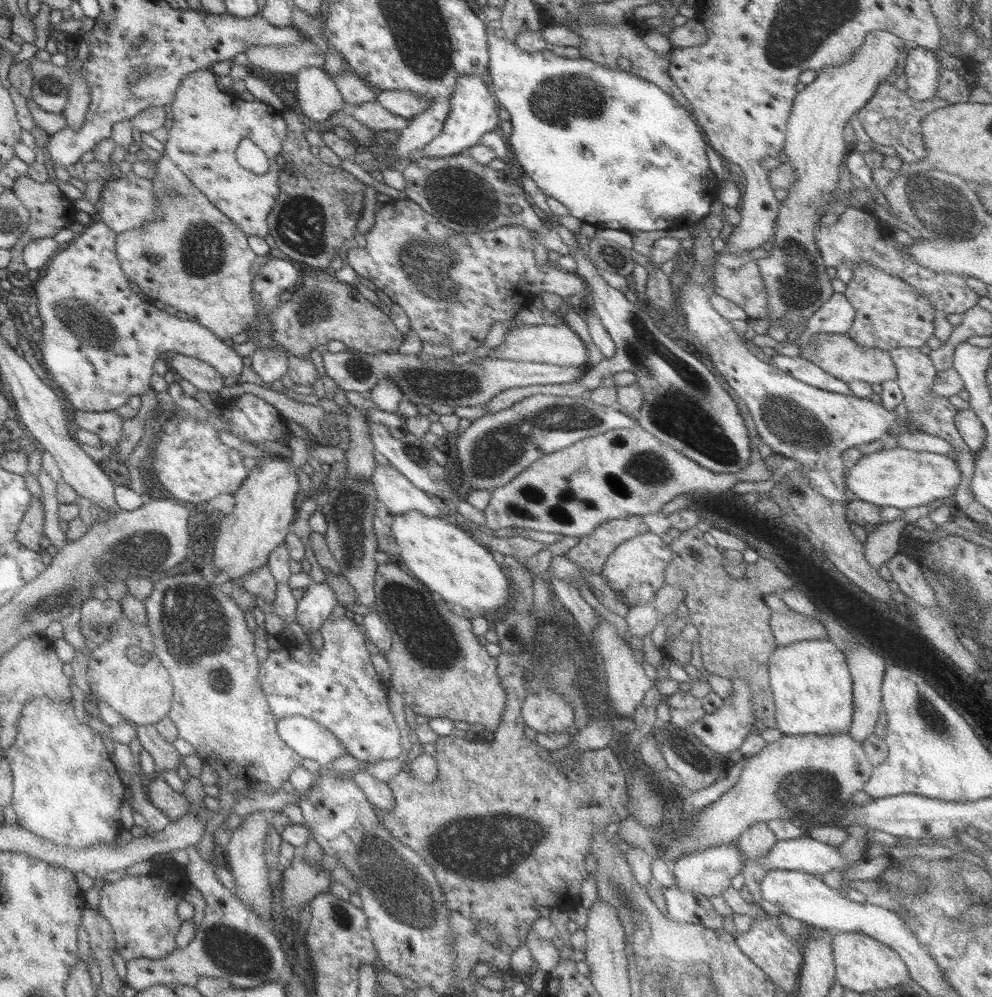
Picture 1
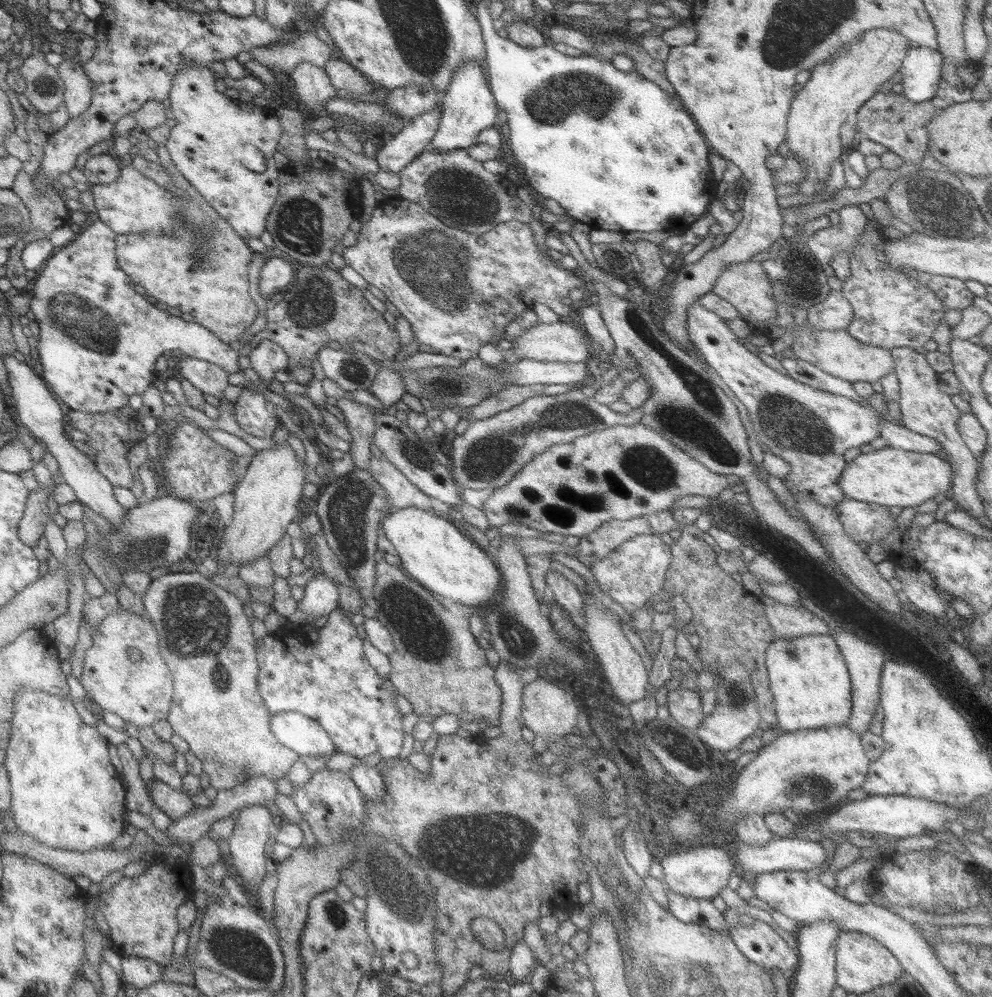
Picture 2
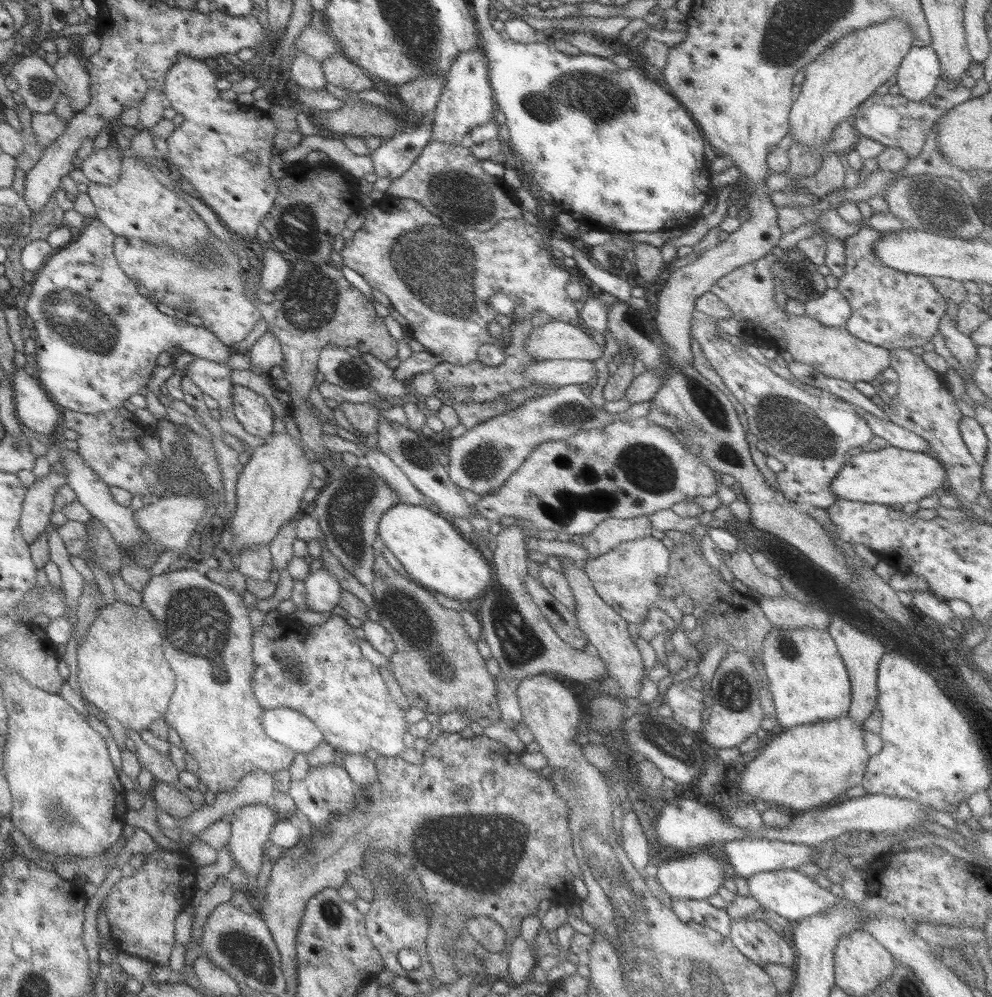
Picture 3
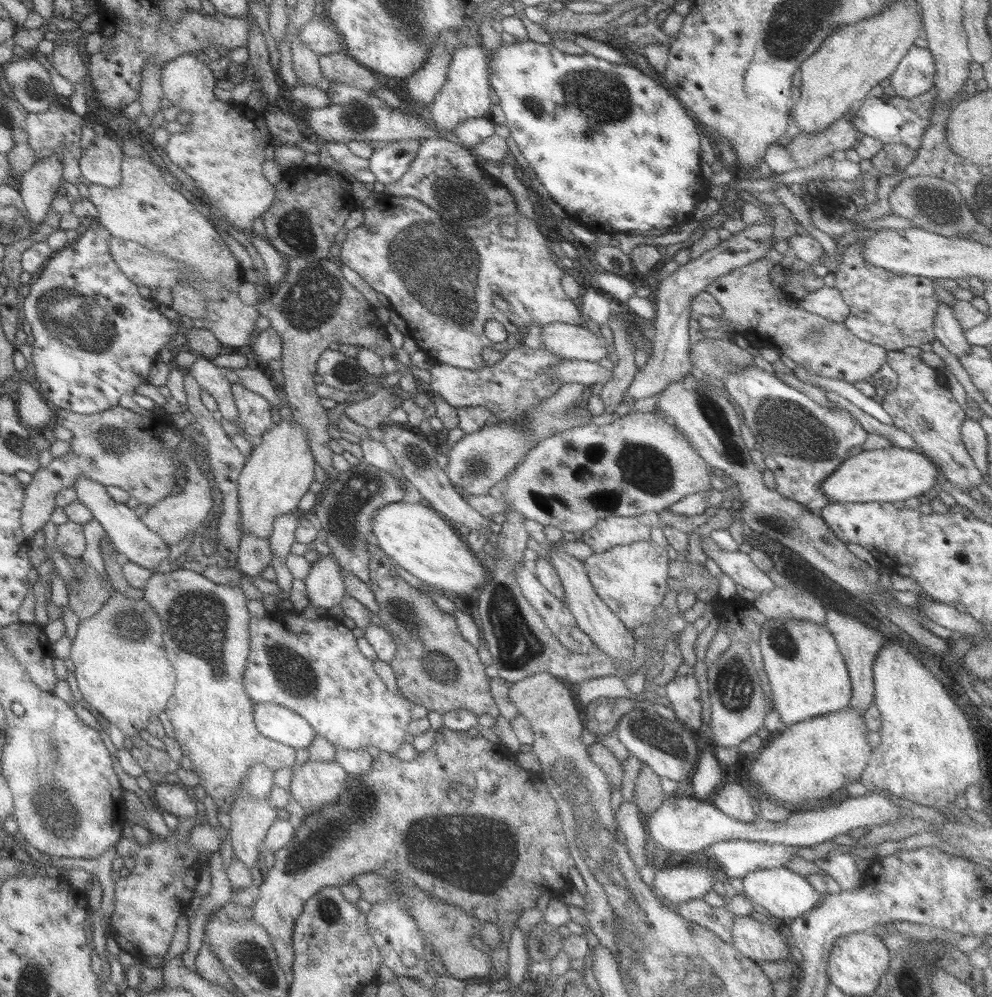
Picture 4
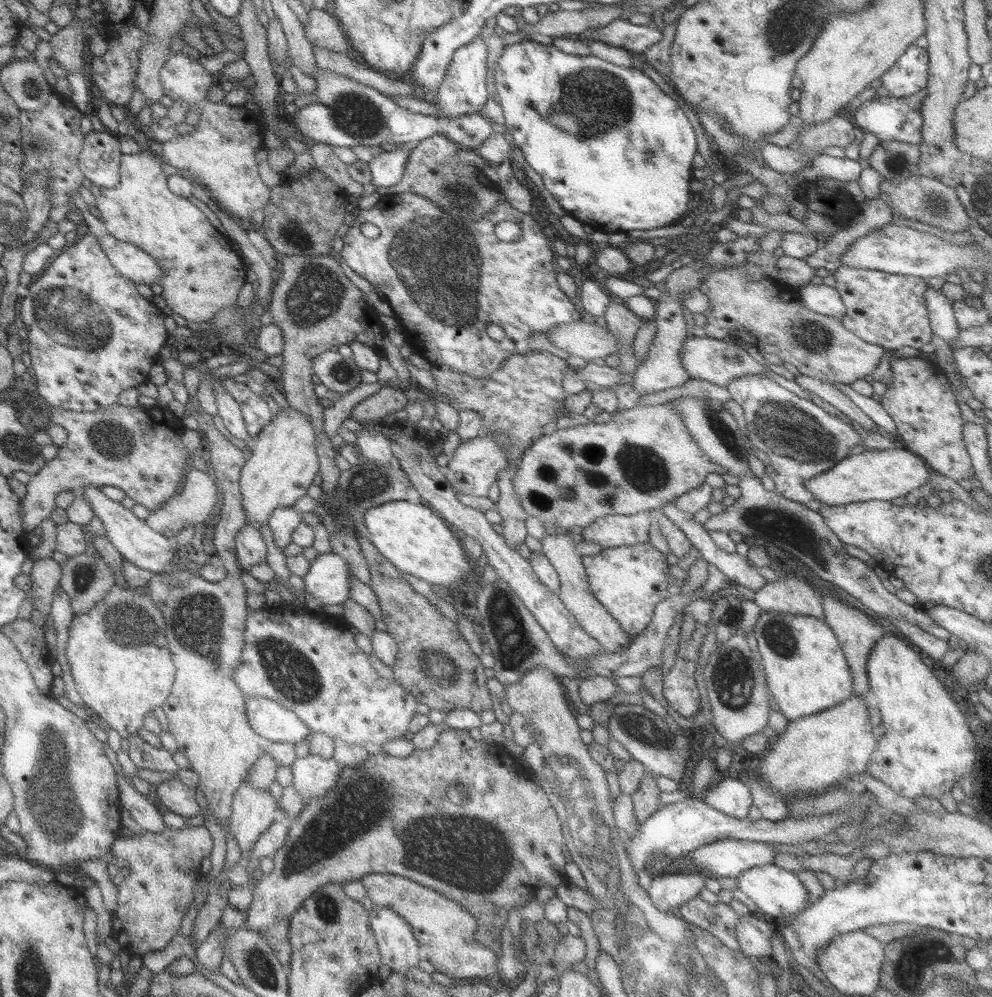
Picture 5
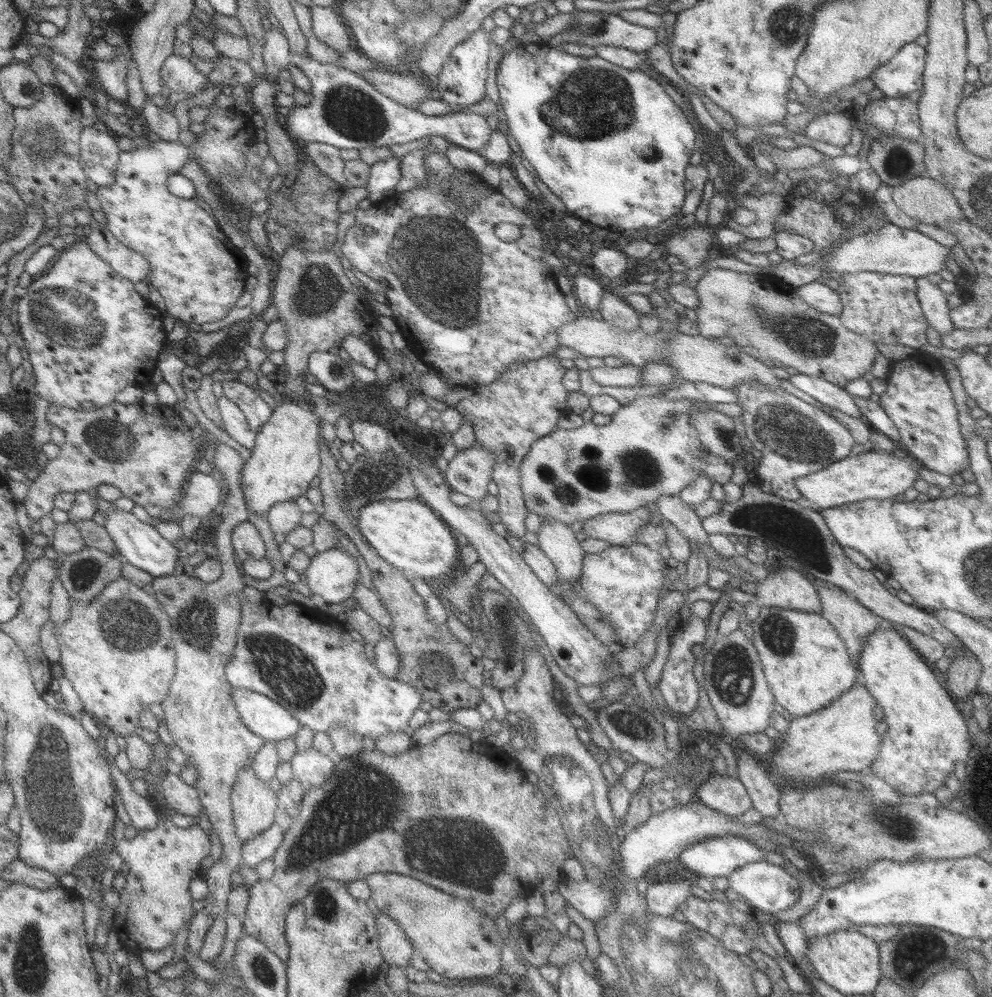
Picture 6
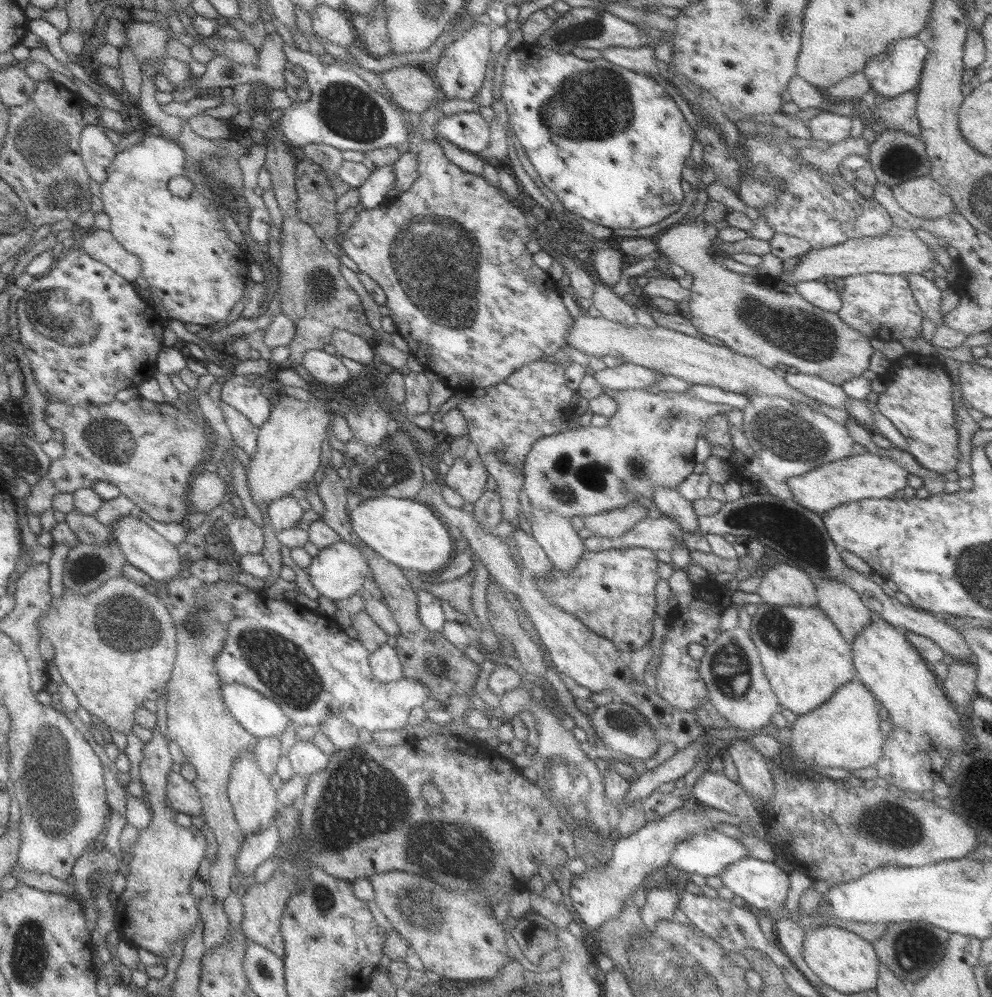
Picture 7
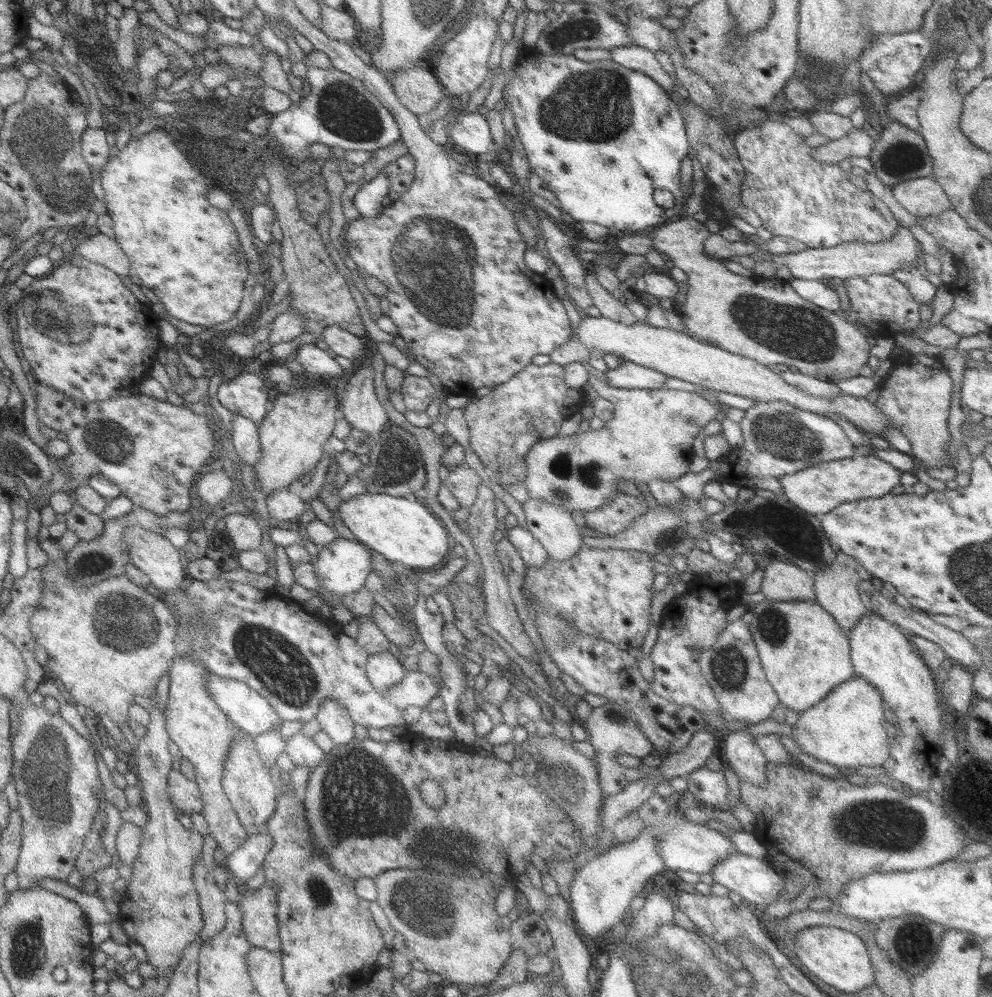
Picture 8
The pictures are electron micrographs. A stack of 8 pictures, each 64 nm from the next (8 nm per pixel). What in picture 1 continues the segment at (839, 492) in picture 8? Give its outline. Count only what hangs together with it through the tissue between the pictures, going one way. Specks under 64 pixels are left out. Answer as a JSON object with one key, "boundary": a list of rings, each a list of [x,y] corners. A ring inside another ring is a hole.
{"boundary":[[[894,447],[865,454],[845,470],[844,484],[855,498],[883,507],[893,506],[900,511],[913,506],[929,505],[931,500],[949,502],[960,481],[960,472],[951,457]]]}

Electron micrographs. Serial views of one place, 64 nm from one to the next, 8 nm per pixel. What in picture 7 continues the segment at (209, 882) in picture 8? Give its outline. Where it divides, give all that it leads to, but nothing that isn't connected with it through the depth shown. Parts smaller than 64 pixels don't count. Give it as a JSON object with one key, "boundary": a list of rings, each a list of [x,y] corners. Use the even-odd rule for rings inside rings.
{"boundary":[[[205,885],[205,897],[198,904],[199,918],[203,921],[202,941],[204,950],[213,950],[220,945],[226,928],[228,927],[228,918],[222,910],[222,902],[213,897],[213,891]]]}

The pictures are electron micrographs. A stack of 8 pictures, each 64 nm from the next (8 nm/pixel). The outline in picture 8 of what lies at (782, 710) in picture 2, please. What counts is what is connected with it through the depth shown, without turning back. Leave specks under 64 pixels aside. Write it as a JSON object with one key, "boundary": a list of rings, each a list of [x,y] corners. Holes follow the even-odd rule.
{"boundary":[[[763,600],[752,607],[746,625],[764,677],[778,702],[785,708],[793,710],[792,712],[803,712],[825,698],[834,686],[855,675],[850,663],[847,634],[814,600]]]}

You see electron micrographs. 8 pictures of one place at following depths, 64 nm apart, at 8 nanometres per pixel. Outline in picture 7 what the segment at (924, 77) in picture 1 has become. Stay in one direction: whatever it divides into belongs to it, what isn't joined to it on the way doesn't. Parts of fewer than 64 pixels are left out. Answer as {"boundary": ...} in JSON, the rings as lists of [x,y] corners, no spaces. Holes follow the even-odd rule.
{"boundary":[[[915,36],[900,38],[892,42],[886,52],[868,60],[862,73],[869,82],[870,88],[890,99],[918,87],[925,56],[927,56],[927,43],[919,41]]]}

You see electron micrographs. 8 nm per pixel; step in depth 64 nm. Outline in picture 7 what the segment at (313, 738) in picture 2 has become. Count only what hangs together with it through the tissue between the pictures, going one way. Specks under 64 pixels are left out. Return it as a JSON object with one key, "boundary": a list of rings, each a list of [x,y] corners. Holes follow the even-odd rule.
{"boundary":[[[220,682],[220,697],[239,723],[255,739],[277,737],[290,720],[274,702],[243,684]]]}

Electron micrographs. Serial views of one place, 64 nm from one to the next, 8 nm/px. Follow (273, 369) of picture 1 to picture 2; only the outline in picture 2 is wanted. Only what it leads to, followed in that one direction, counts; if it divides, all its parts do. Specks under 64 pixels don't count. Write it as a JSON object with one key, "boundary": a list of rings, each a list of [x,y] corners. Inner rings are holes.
{"boundary":[[[261,340],[247,355],[249,367],[265,384],[273,379],[277,370],[286,371],[287,355],[275,343]]]}

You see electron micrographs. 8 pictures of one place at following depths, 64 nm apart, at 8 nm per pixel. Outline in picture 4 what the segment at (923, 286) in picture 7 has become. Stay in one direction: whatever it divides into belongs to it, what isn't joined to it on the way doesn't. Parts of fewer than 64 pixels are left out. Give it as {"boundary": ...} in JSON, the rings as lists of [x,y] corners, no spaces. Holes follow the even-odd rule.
{"boundary":[[[937,300],[937,309],[933,318],[934,340],[937,340],[953,356],[963,356],[968,353],[970,346],[965,342],[962,332],[951,308]]]}

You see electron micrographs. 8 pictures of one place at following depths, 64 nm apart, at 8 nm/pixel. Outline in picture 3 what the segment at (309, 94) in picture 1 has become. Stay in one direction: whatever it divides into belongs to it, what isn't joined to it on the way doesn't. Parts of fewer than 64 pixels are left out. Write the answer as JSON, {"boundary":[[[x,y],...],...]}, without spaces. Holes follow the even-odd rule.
{"boundary":[[[300,52],[291,58],[288,74],[300,90],[325,90],[326,80],[320,64]]]}

